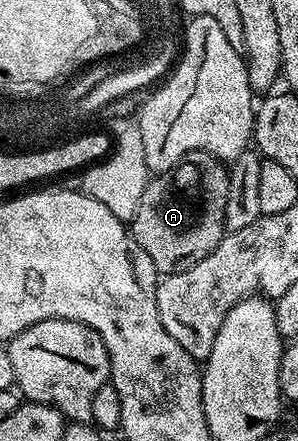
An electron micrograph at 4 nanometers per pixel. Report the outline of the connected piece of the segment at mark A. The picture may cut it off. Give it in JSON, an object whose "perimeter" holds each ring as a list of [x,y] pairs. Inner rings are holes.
{"perimeter":[[[206,150],[187,155],[170,170],[150,177],[131,223],[133,239],[162,274],[183,272],[213,251],[225,237],[229,166]]]}

